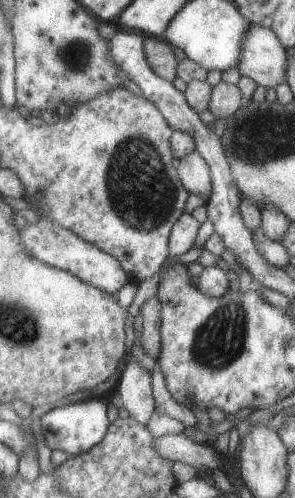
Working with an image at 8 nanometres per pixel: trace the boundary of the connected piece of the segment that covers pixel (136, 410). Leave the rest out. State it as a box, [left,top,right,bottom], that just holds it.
[116,360,156,426]

